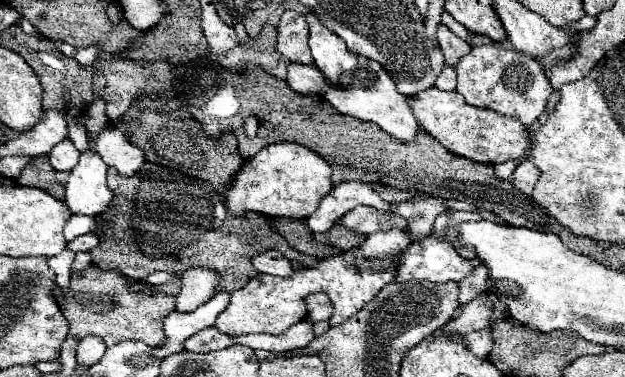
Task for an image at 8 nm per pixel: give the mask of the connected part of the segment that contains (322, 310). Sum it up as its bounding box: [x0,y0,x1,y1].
[306,291,334,323]

